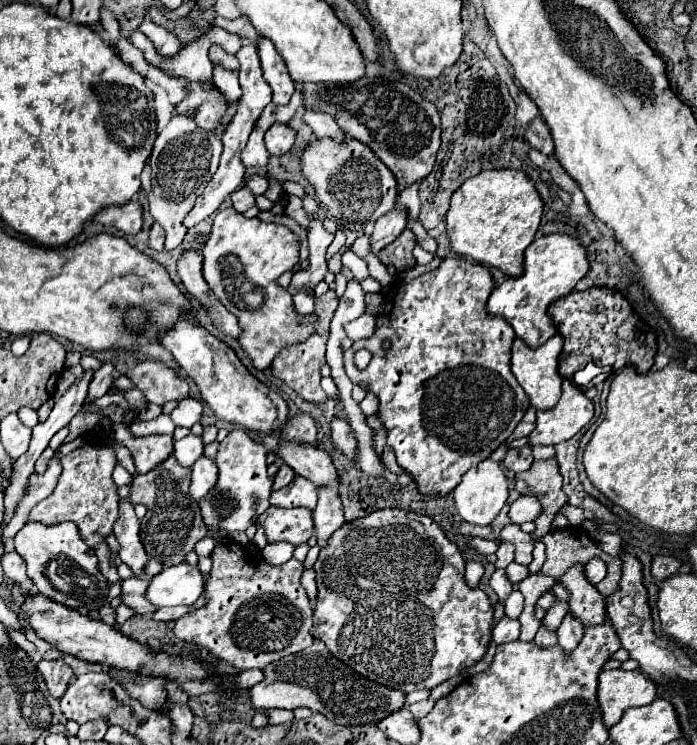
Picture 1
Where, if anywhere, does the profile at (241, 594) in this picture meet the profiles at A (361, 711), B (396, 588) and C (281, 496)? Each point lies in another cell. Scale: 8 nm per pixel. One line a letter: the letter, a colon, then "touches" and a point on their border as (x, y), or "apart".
A: touches (289, 654)
B: touches (312, 623)
C: apart

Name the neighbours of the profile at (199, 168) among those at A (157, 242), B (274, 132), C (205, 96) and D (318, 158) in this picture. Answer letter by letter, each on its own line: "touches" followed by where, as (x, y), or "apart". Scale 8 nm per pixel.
A: touches (164, 232)
B: apart
C: touches (196, 122)
D: apart

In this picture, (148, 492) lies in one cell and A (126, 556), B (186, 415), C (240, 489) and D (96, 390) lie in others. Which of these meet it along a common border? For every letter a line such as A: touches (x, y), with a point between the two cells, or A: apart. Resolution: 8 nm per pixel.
A: touches (141, 540)
B: apart
C: touches (202, 518)
D: apart

